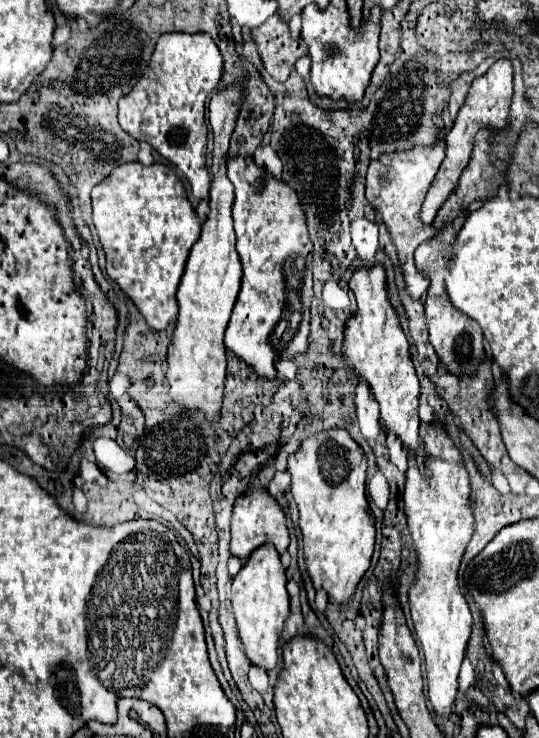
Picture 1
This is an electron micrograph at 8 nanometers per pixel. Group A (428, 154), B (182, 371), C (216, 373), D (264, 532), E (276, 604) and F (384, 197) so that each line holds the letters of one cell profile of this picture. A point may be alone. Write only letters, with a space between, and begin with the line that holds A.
A F
B C
D
E

